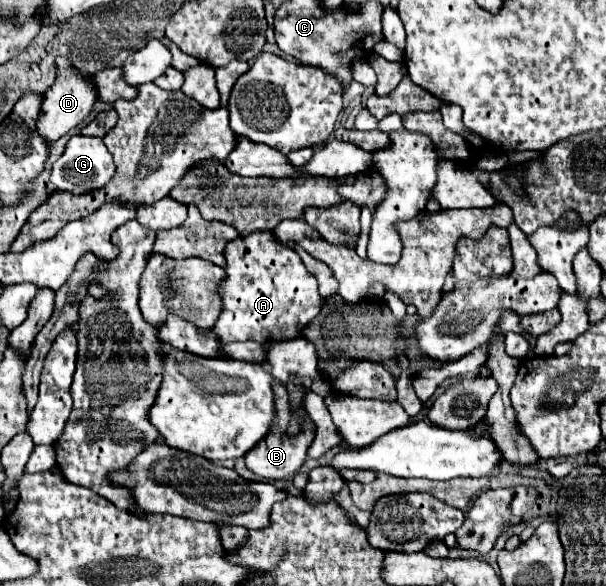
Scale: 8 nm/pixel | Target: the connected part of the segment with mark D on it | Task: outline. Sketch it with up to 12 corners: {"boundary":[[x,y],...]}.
{"boundary":[[57,58],[37,134],[51,146],[77,128],[97,96],[89,76]]}

